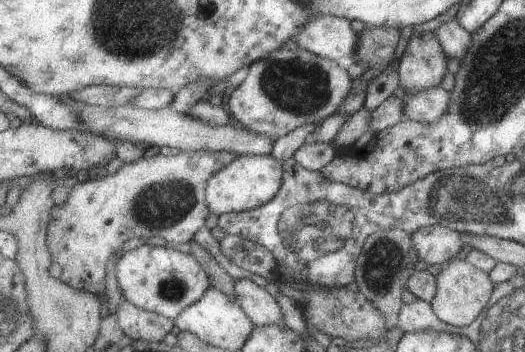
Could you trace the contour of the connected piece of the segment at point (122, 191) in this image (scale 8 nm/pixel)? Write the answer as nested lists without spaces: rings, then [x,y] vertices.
[[[202,149],[196,152],[180,150],[172,156],[159,154],[125,164],[115,174],[102,179],[85,180],[73,186],[67,201],[52,209],[48,227],[48,246],[53,259],[62,268],[60,279],[74,289],[85,290],[95,295],[106,293],[109,260],[133,237],[142,237],[147,242],[161,242],[171,246],[188,244],[193,235],[205,227],[211,208],[206,198],[211,177],[226,168],[238,157],[231,150],[216,152]]]

